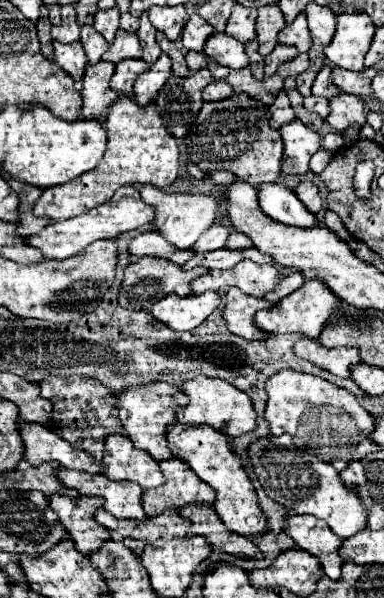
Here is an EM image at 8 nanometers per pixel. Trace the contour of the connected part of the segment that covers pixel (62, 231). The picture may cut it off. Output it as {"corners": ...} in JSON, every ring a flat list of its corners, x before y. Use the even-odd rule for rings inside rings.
{"corners":[[122,185,108,203,94,207,84,215,78,215,78,217,72,217,72,219,66,219,60,223,54,221,48,227,44,227,38,235,28,237,26,241,30,245,42,249,44,257,48,257,48,259,68,259,98,239,116,239,118,235,122,235,126,231,140,229,140,227,152,223,152,217,154,217,154,209,140,199,138,189,132,185]]}

